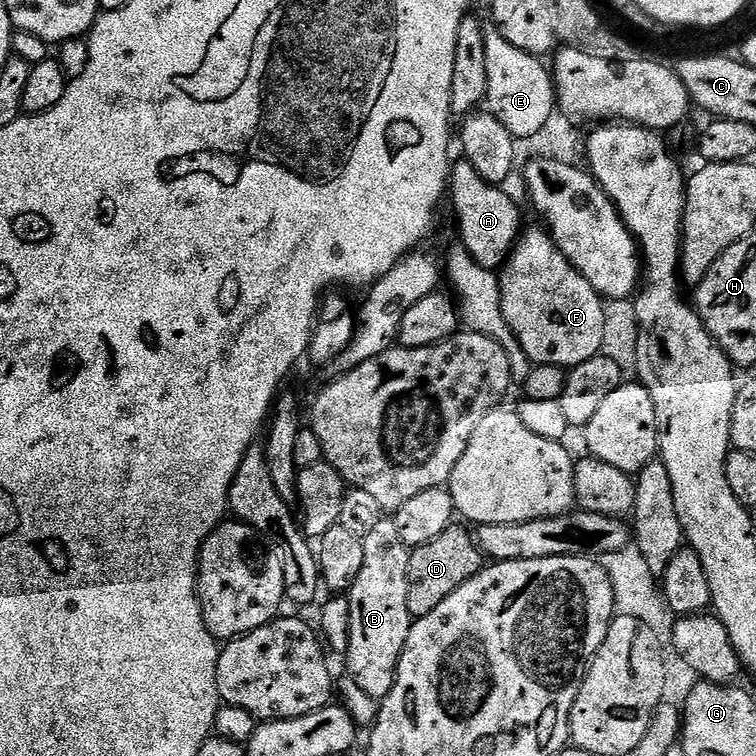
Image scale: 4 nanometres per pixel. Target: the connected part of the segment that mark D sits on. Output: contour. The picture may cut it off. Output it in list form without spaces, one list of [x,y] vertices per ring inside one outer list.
[[[459,526],[442,530],[442,534],[438,534],[438,538],[434,538],[434,542],[426,542],[422,546],[411,549],[408,554],[406,606],[412,617],[419,618],[430,614],[430,610],[434,610],[434,606],[439,606],[441,602],[446,602],[446,598],[450,594],[454,594],[454,590],[458,590],[458,586],[470,582],[470,578],[477,576],[481,568],[485,567],[485,564],[486,557],[481,552],[480,547],[476,545],[475,535],[471,531],[467,532],[466,529],[459,528]]]

